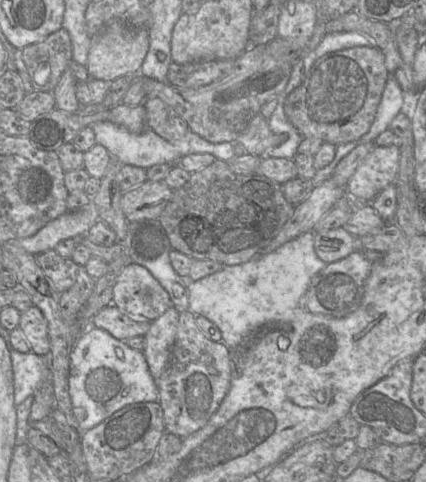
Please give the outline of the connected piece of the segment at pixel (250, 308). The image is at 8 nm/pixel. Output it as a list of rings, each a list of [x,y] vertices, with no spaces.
[[[308,231],[286,242],[273,252],[259,255],[246,263],[224,266],[221,270],[197,281],[193,281],[189,276],[181,277],[188,286],[188,310],[213,322],[221,332],[221,342],[227,347],[237,346],[244,337],[268,321],[291,323],[293,311],[302,306],[302,298],[312,277],[327,265],[314,250],[314,234],[313,231]]]

